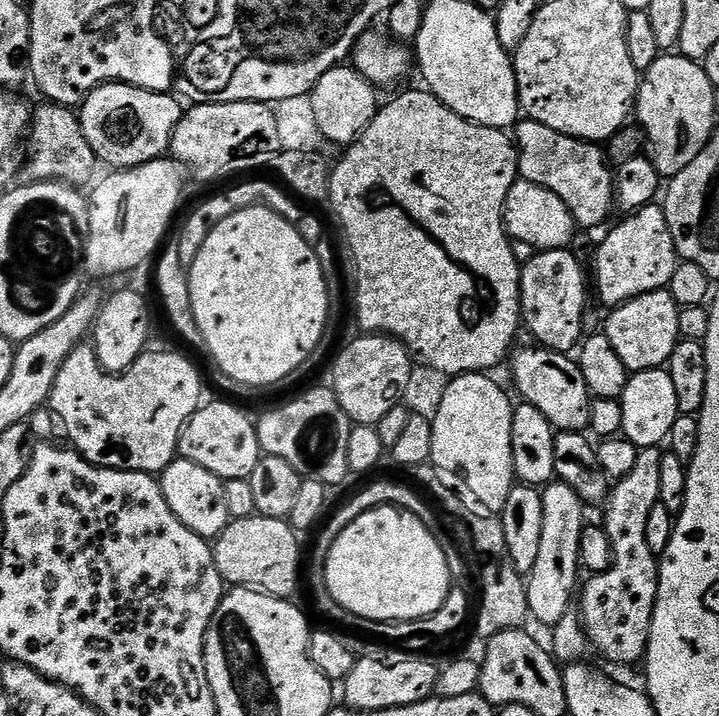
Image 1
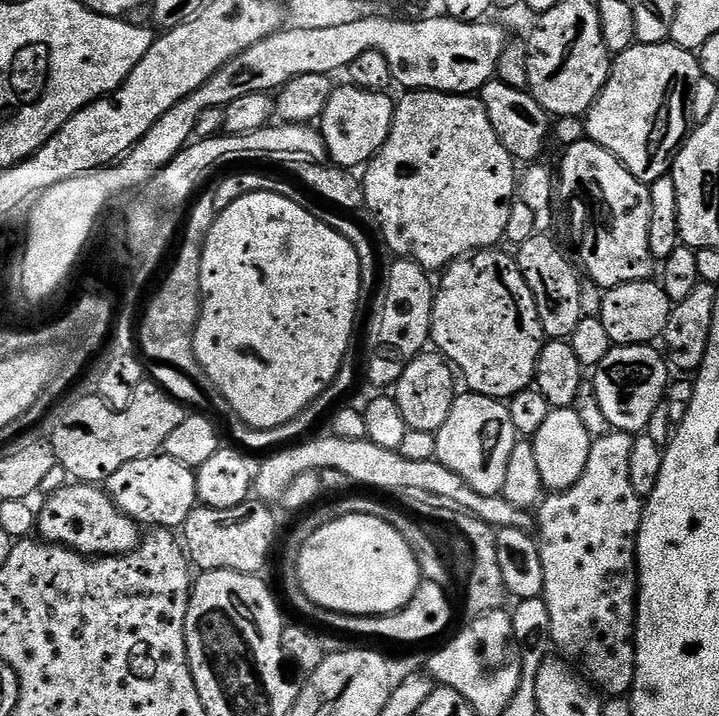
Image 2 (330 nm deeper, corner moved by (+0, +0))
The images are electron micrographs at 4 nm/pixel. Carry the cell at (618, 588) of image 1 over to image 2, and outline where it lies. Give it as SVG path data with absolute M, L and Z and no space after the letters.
M609 430L606 435L593 439L590 446L590 458L586 458L586 470L582 470L582 478L574 482L564 492L545 495L535 513L538 529L538 543L542 558L542 578L544 579L544 595L542 597L546 610L550 610L550 630L555 651L569 662L581 660L584 663L582 672L585 677L601 693L609 692L612 698L624 698L631 693L632 683L636 677L636 606L638 603L638 569L636 567L636 536L640 532L640 520L644 517L642 497L634 490L630 482L630 450L634 450L634 436L630 432Z

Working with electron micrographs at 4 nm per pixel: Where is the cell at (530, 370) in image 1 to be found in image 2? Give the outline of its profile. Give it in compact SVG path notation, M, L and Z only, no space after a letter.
M486 248L483 252L473 252L462 260L443 269L441 280L432 301L431 343L442 353L445 360L453 365L468 385L467 391L477 392L495 400L509 401L522 390L533 387L536 367L546 337L542 322L538 318L538 306L534 294L520 273L515 255L500 252L496 248Z

